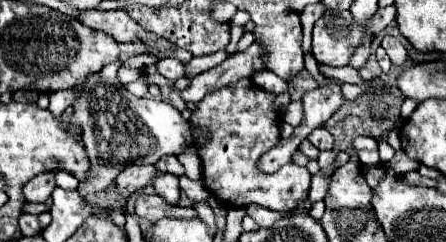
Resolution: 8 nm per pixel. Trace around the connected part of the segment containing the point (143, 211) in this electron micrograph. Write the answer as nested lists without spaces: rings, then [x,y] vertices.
[[[142,195],[142,197],[138,197],[138,201],[136,201],[136,213],[140,217],[150,219],[152,223],[158,221],[158,219],[162,219],[162,217],[176,217],[176,219],[198,217],[198,213],[192,207],[184,209],[180,205],[168,205],[158,195]]]

